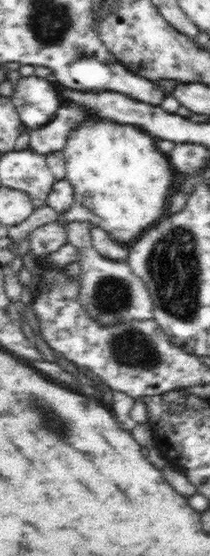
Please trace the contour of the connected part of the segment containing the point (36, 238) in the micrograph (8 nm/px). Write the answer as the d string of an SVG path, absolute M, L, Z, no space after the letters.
M51 222L29 233L30 251L41 259L60 249L67 242L67 226L61 222Z

